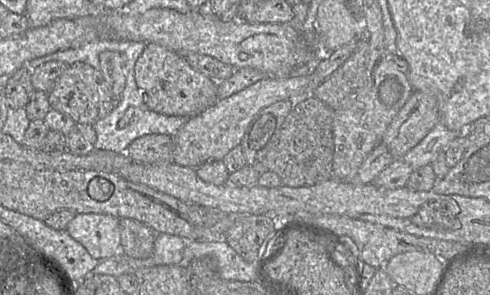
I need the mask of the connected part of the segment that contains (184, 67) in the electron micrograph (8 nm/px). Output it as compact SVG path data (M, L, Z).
M147 43L135 64L134 78L138 88L145 95L145 103L148 108L163 115L191 118L207 110L218 101L216 81L195 71L182 55L156 43Z

